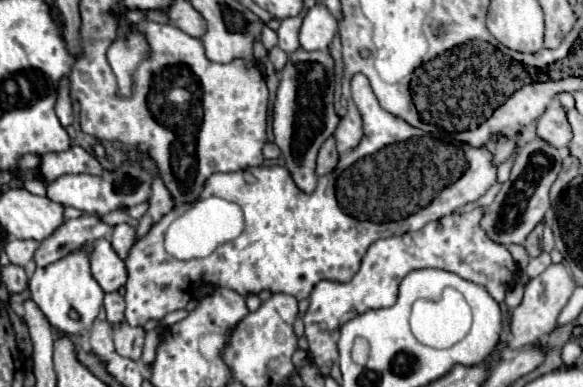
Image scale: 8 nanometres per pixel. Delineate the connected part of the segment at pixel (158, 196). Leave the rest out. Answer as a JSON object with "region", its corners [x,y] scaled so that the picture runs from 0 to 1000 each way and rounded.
{"region":[[[264,455],[257,537],[244,558],[244,568],[240,568],[237,589],[233,589],[233,620],[240,620],[240,610],[250,610],[254,589],[261,589],[261,579],[268,579],[268,568],[274,568],[274,558],[281,558],[281,548],[292,548],[295,537],[298,537],[298,522],[295,522],[292,496],[285,491],[285,481],[274,465],[274,455]]]}

